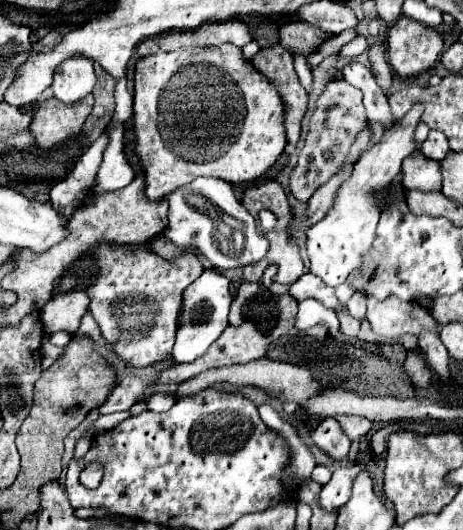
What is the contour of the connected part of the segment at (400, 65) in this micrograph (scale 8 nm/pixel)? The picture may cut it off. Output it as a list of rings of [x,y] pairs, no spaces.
[[[401,17],[387,33],[387,59],[395,75],[411,79],[431,69],[443,49],[437,29]]]

